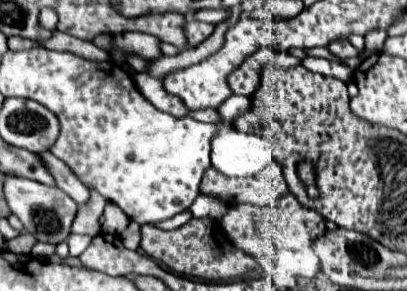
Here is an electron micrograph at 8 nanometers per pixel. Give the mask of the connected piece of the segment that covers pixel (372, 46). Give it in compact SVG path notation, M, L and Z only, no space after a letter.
M373 31L365 35L365 49L371 53L381 53L383 41L387 39L387 31Z

